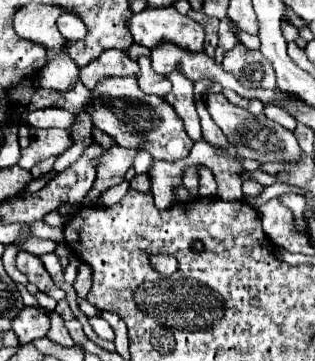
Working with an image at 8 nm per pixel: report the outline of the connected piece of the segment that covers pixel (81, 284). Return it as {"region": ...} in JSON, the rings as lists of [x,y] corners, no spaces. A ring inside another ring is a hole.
{"region":[[[81,263],[79,269],[77,269],[77,277],[75,277],[75,283],[73,283],[75,291],[79,297],[87,297],[89,291],[91,291],[91,269],[87,263]]]}

